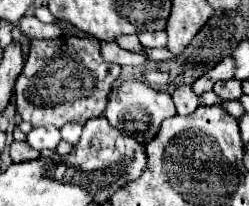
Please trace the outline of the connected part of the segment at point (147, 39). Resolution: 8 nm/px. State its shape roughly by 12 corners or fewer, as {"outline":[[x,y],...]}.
{"outline":[[166,30],[138,34],[140,44],[148,48],[166,46]]}

